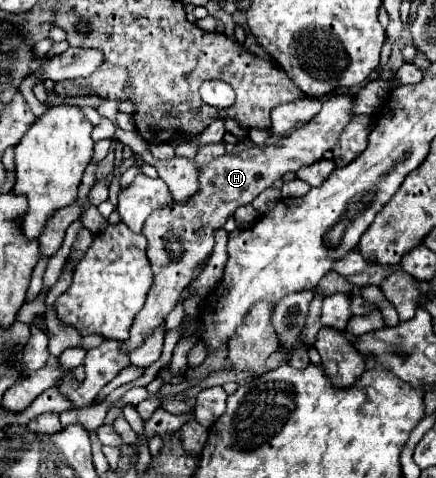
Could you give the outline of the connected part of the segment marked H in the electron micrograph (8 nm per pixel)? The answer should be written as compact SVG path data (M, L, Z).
M352 95L328 97L322 101L322 111L316 117L312 117L306 125L294 129L292 133L284 135L276 143L264 147L252 145L212 159L198 171L200 187L190 199L182 203L172 201L170 205L154 211L146 219L142 235L148 239L146 253L154 271L154 283L148 291L142 311L134 319L130 339L120 343L126 353L130 353L130 349L136 349L140 341L144 341L146 333L152 333L156 325L164 323L164 317L174 309L178 301L178 293L182 293L182 289L190 283L190 273L194 271L194 265L198 265L202 257L212 253L214 231L222 229L228 217L232 217L238 207L252 203L276 179L282 179L284 173L298 171L300 167L320 161L324 153L338 143L338 137L346 123L352 121L352 103Z

